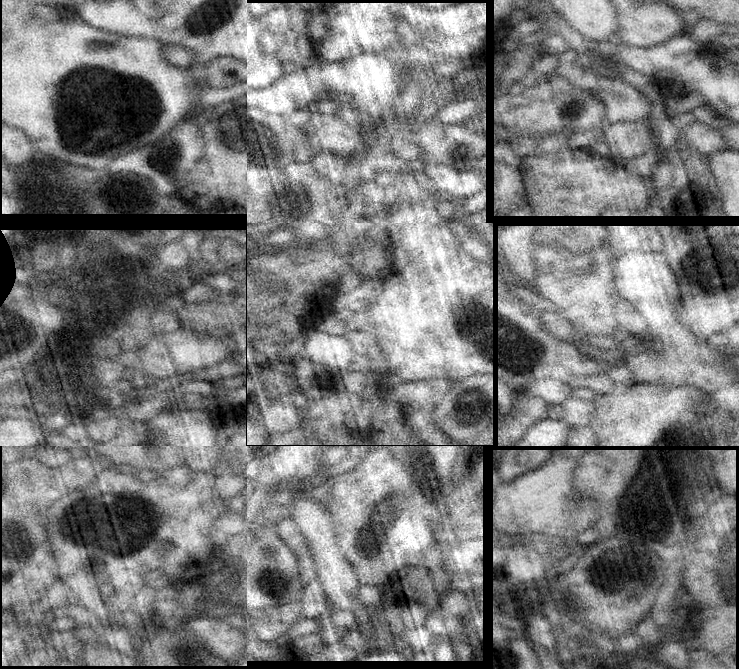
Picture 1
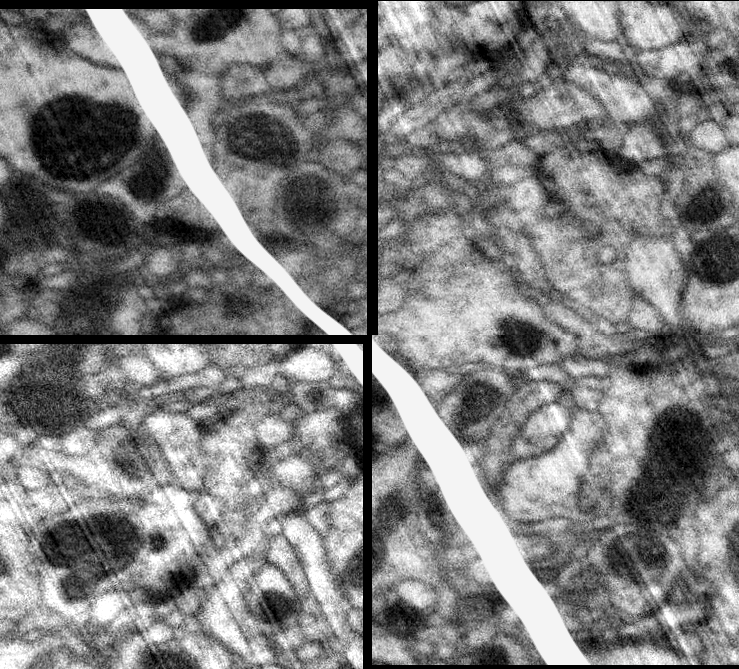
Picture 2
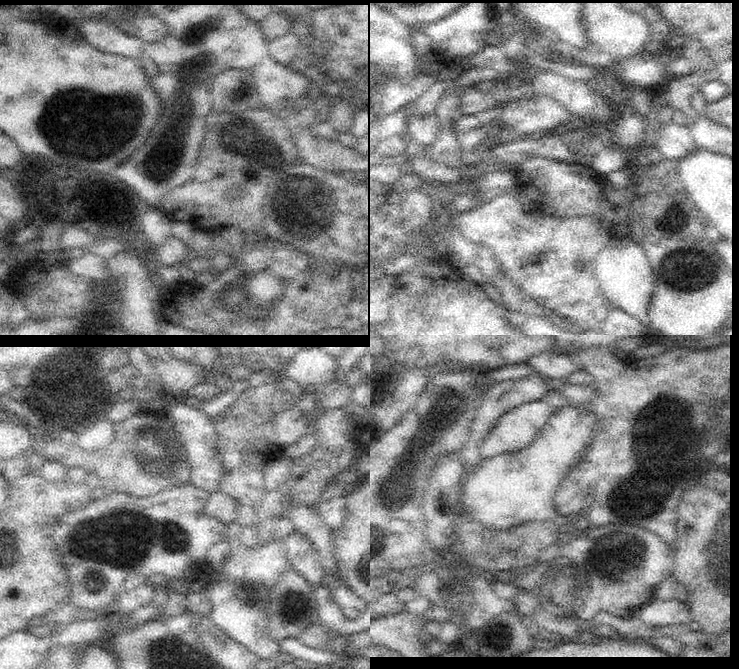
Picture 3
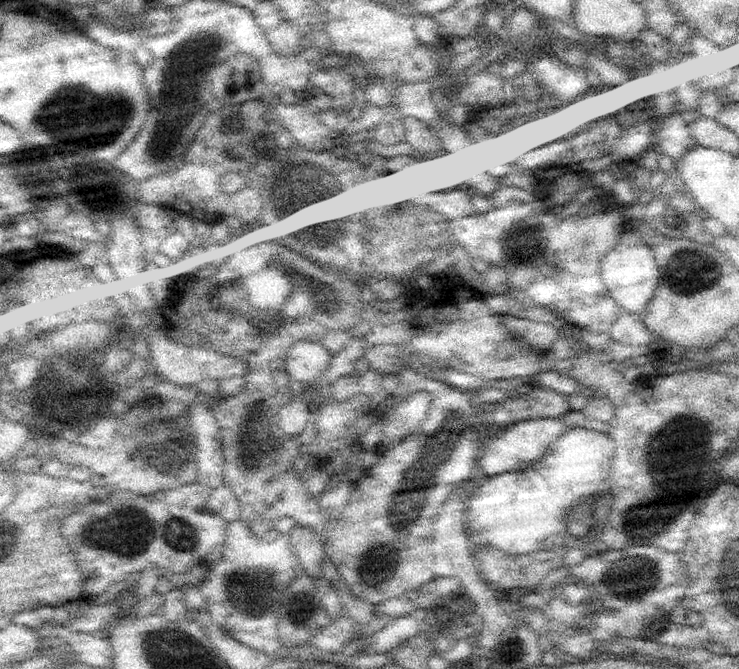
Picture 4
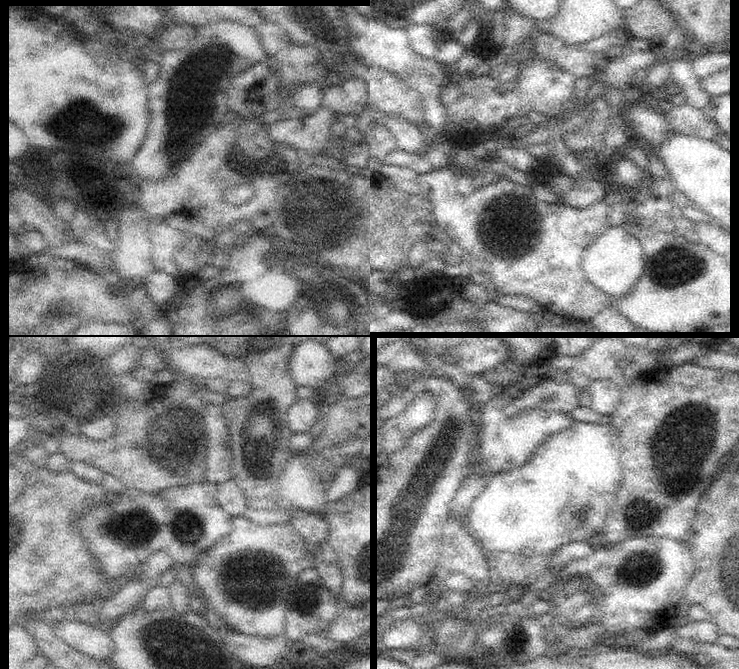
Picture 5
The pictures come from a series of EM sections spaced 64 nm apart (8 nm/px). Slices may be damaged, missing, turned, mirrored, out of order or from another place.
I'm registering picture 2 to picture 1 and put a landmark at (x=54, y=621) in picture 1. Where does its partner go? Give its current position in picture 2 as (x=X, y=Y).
(x=33, y=642)

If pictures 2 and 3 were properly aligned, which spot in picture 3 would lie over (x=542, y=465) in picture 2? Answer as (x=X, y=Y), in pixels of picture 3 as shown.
(x=519, y=466)

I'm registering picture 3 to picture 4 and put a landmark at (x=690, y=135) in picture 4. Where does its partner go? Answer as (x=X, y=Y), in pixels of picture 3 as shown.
(x=680, y=132)

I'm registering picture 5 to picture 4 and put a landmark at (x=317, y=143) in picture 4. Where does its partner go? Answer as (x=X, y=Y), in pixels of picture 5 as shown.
(x=329, y=159)

